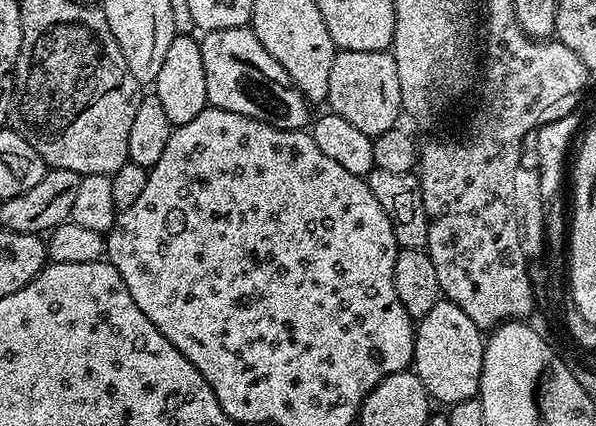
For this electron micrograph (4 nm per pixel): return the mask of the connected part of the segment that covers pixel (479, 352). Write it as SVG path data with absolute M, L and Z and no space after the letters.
M446 298L426 313L415 324L416 344L412 362L418 378L429 396L443 405L451 405L458 401L475 399L480 393L480 378L482 377L482 361L484 360L485 332L481 331L458 305Z

